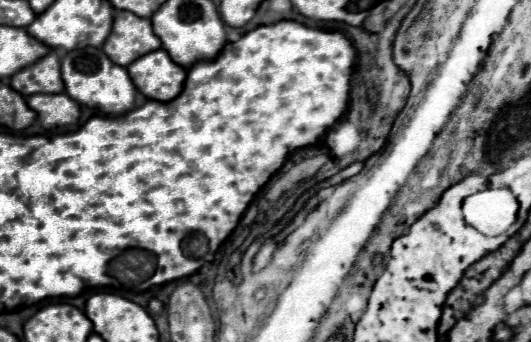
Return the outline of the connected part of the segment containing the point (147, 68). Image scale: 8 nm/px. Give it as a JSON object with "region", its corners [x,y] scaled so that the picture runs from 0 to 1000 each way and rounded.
{"region":[[[309,140],[271,158],[241,193],[249,240],[256,257],[286,292],[316,298],[328,292],[347,251],[350,205],[331,187]]]}

